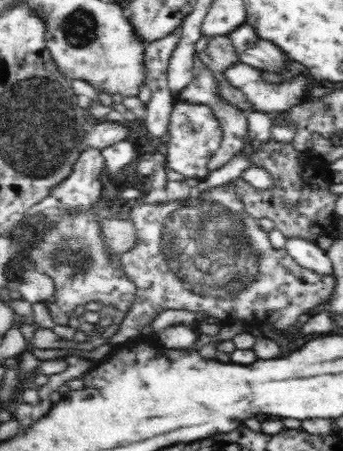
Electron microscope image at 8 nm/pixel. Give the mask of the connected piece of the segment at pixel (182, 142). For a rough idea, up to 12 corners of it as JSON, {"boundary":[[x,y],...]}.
{"boundary":[[204,104],[171,111],[166,164],[190,179],[209,176],[222,141]]}

